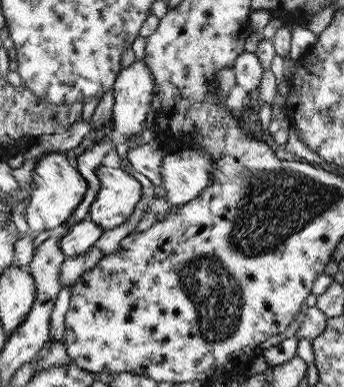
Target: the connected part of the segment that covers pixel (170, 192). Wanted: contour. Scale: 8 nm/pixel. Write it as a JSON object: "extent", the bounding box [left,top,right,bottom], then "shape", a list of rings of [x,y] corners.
{"extent":[159,149,215,206],"shape":[[[197,149],[174,151],[162,160],[159,193],[172,206],[182,206],[204,191],[215,168],[214,158]]]}

